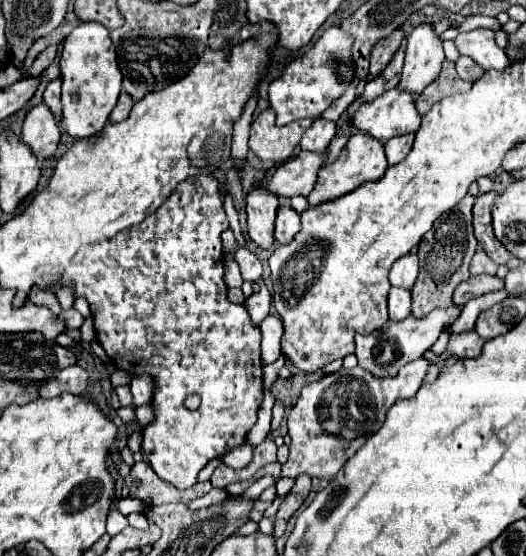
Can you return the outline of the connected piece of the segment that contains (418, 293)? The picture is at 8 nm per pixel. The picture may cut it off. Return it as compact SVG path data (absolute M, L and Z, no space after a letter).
M474 181L462 201L458 201L450 211L442 213L432 229L422 237L418 245L418 259L420 259L420 275L416 285L412 287L412 315L424 317L436 307L448 307L452 303L452 293L456 285L470 277L468 267L470 259L476 251L476 237L472 231L472 205L478 197L478 183Z

